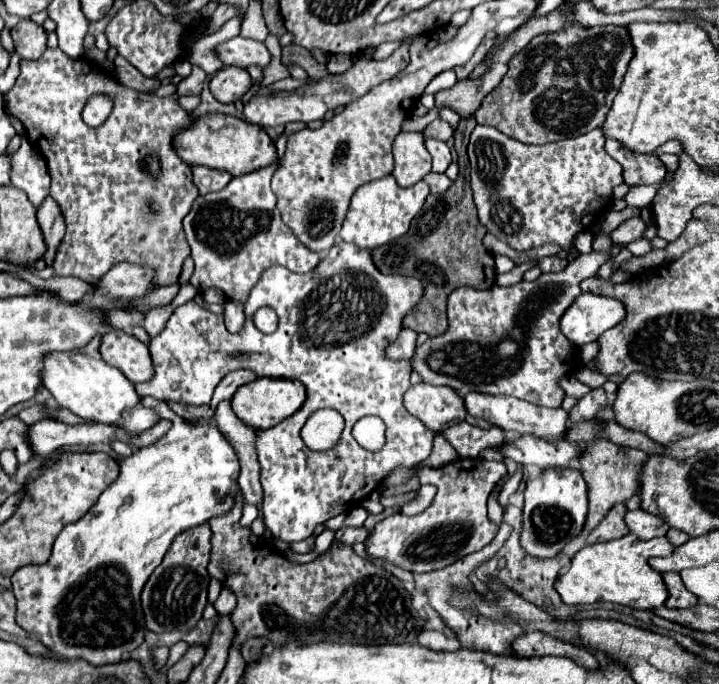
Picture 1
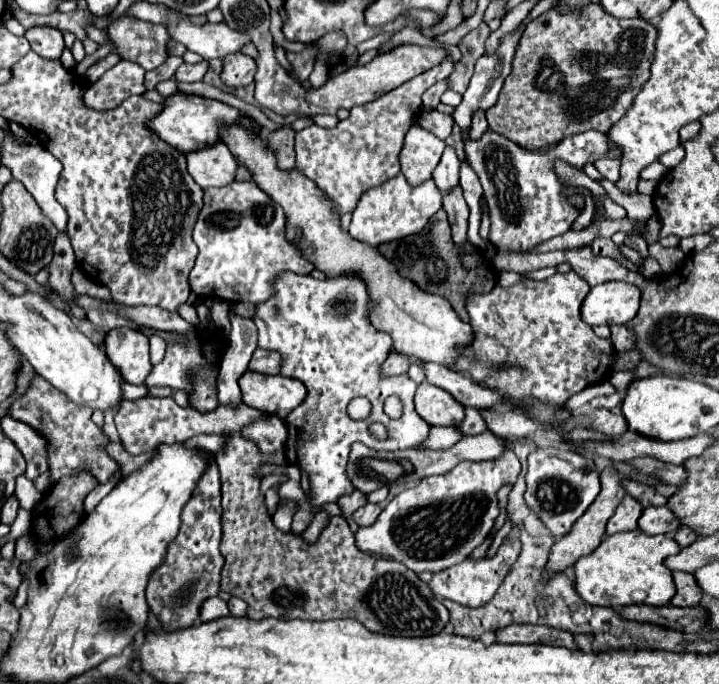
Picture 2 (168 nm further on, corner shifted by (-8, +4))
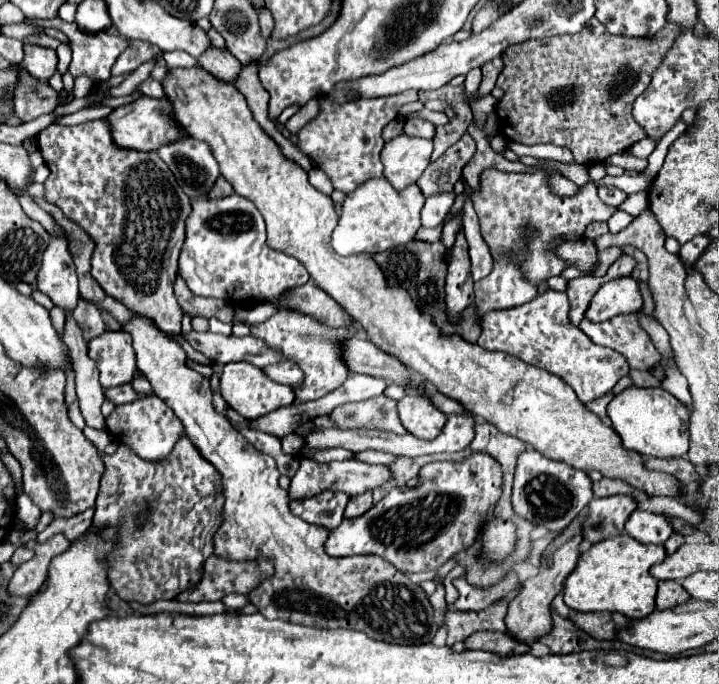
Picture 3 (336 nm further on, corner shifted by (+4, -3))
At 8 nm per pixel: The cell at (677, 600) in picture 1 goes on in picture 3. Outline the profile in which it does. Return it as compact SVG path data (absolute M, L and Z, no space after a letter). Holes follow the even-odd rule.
M660 582L658 584L658 596L656 596L656 610L668 610L678 604L684 604L690 600L690 594L682 588L680 582Z

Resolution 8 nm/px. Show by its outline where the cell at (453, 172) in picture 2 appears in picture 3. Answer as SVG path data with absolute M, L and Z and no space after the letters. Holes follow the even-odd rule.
M436 192L436 196L428 196L424 202L424 208L422 208L422 226L426 226L426 228L438 226L446 218L454 198L456 196L448 194L448 192Z

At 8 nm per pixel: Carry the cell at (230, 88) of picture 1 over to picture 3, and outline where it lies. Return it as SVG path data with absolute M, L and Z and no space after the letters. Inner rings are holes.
M208 48L198 58L198 64L222 82L236 82L242 70L242 64L228 50L218 50L218 48Z

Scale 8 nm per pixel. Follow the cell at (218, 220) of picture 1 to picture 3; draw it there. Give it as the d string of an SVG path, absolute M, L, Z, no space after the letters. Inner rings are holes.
M230 194L226 198L204 196L192 202L192 214L188 216L188 236L180 252L180 276L184 278L192 294L220 298L230 302L232 306L258 304L264 300L278 298L282 292L302 286L310 278L306 268L296 258L276 252L266 244L266 224L262 220L262 214L254 206L254 202L238 194Z

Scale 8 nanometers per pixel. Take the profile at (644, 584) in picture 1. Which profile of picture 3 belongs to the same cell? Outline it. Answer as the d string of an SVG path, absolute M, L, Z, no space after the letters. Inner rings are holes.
M628 534L596 542L580 556L576 570L566 578L564 602L578 612L620 612L628 618L644 618L656 610L658 580L648 570L664 558L662 544L640 544Z

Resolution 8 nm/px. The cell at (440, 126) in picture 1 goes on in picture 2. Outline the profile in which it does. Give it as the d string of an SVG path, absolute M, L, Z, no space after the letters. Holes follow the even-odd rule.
M434 109L430 113L422 113L420 127L424 127L426 131L434 133L440 139L446 139L452 133L454 121L452 121L452 115L446 115L446 113L440 113Z

